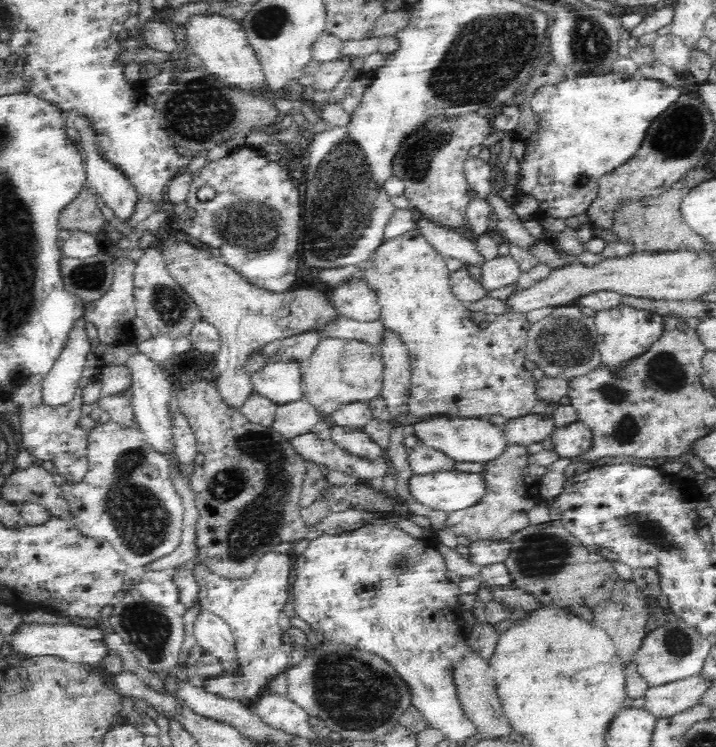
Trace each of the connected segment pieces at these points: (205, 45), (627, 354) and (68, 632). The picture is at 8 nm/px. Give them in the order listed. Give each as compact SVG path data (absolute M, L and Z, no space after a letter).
M198 12L190 14L184 24L186 24L186 40L192 52L202 58L206 70L218 76L222 84L253 93L266 90L262 65L238 22L222 15L206 15Z
M619 305L596 311L593 320L597 329L597 346L601 362L606 366L618 366L636 355L644 354L665 332L665 318L653 311L636 310L630 306Z
M64 622L54 623L22 623L11 636L11 650L18 654L46 655L58 657L68 662L90 666L102 666L102 660L108 656L106 636L98 627L86 628Z

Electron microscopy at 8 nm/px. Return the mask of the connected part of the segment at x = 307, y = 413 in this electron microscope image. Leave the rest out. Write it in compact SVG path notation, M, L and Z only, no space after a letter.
M302 398L285 405L277 405L272 427L291 441L298 435L310 433L311 428L322 420L322 416L312 404Z

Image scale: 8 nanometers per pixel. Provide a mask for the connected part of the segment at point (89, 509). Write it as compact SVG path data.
M97 420L96 426L87 431L87 459L89 468L82 482L66 482L59 486L61 498L70 511L69 519L78 533L108 541L130 566L148 568L152 562L174 552L181 542L185 506L170 480L168 458L150 447L138 429L124 429L111 420L106 423Z

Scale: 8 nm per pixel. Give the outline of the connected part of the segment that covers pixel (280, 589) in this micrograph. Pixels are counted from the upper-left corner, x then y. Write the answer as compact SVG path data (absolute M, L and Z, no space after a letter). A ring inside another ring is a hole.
M267 552L259 558L254 574L248 578L227 579L210 573L202 562L191 565L196 583L199 585L198 603L200 608L212 610L229 624L234 637L235 670L223 670L214 678L205 679L202 688L210 694L242 701L252 705L277 674L289 667L291 643L282 641L282 629L278 625L283 607L290 601L290 572L292 554Z

